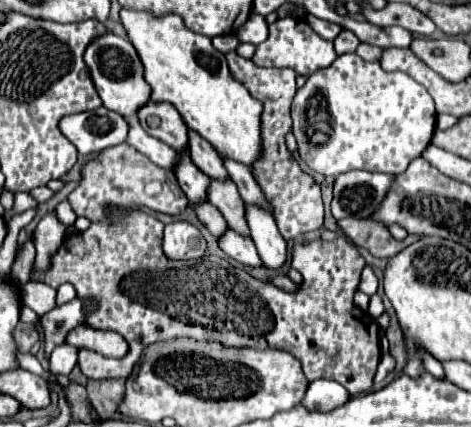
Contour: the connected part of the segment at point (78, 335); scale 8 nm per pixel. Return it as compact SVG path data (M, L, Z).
M89 325L75 327L69 333L67 343L77 349L89 349L101 353L105 357L123 357L127 353L127 343L121 335L117 335L115 331L99 331Z

